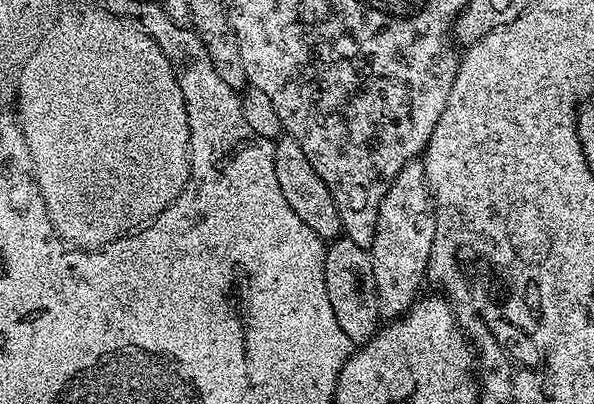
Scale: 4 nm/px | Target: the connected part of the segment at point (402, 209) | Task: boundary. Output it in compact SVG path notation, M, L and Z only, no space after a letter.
M423 161L408 162L406 168L402 168L402 172L398 172L398 176L390 184L386 196L382 196L382 204L378 208L378 228L374 232L374 244L370 251L381 319L401 318L421 295L420 285L425 285L426 282L430 244L434 244L435 227L436 211L432 205L432 191L428 189L428 181L424 175Z

